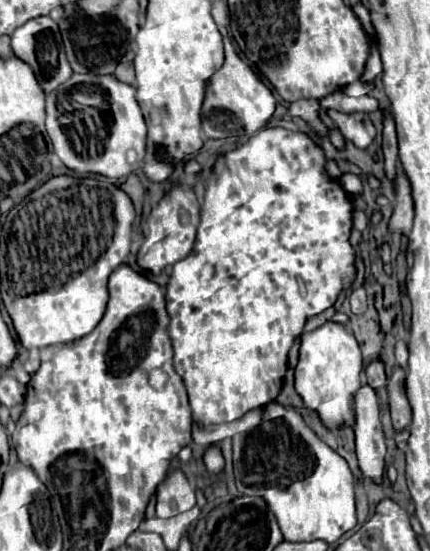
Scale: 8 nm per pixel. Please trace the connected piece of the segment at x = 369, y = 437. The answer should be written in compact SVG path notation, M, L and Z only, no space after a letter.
M361 386L355 394L355 446L363 476L381 482L385 470L385 436L379 420L379 404L371 386Z

